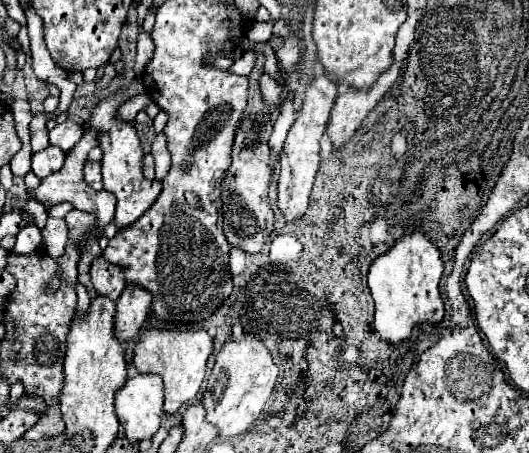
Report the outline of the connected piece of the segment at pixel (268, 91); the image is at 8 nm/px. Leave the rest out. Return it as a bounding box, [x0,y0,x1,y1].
[261,74,285,106]

